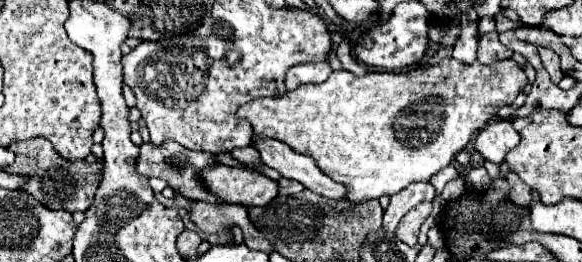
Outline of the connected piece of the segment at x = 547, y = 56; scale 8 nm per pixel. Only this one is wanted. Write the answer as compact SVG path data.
M540 48L540 58L542 58L542 64L544 68L548 70L550 74L550 80L554 84L558 84L562 80L562 74L560 74L560 56L548 48Z

